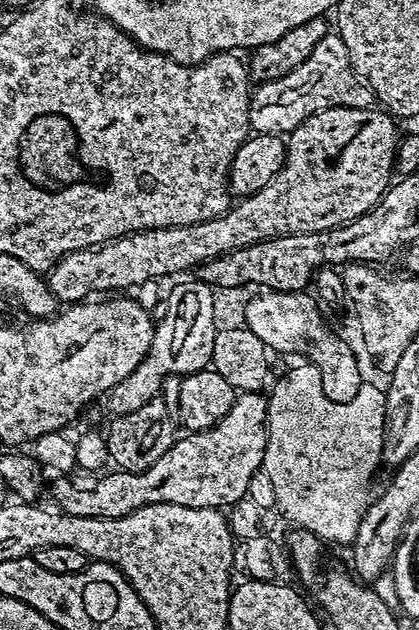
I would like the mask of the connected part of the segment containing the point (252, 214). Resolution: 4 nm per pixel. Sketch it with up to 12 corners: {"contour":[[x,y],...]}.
{"contour":[[322,110],[223,216],[71,252],[59,303],[341,228],[393,183],[397,121]]}

